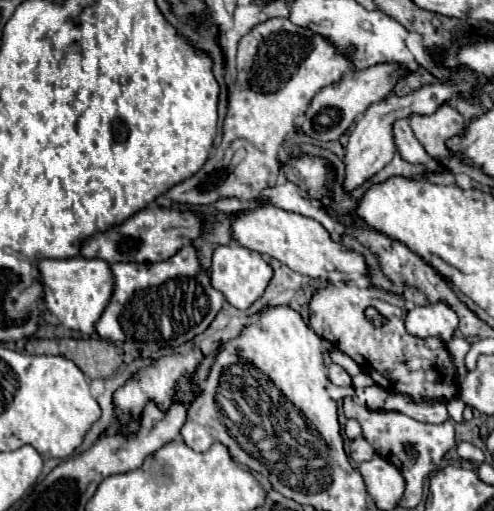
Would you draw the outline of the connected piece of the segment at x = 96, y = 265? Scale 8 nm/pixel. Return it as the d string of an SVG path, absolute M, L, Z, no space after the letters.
M70 257L70 259L42 259L38 265L40 277L38 281L44 287L44 305L46 309L58 317L58 321L74 331L92 335L94 323L98 321L100 313L104 311L106 303L112 295L112 273L110 265L102 259L84 259L84 257Z

